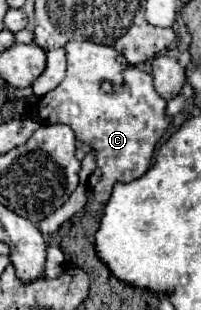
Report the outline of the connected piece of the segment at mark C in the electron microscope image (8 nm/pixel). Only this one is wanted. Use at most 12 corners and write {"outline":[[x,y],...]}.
{"outline":[[69,41],[39,123],[97,151],[105,205],[149,169],[171,123],[153,77],[113,47]]}

